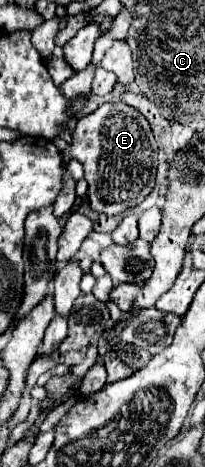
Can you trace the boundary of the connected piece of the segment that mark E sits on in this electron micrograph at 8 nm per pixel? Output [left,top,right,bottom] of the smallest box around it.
[70,101,158,215]

